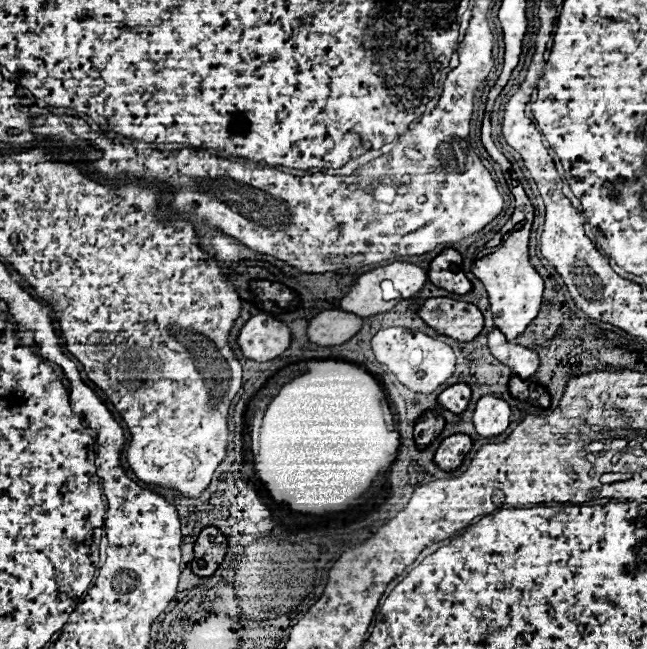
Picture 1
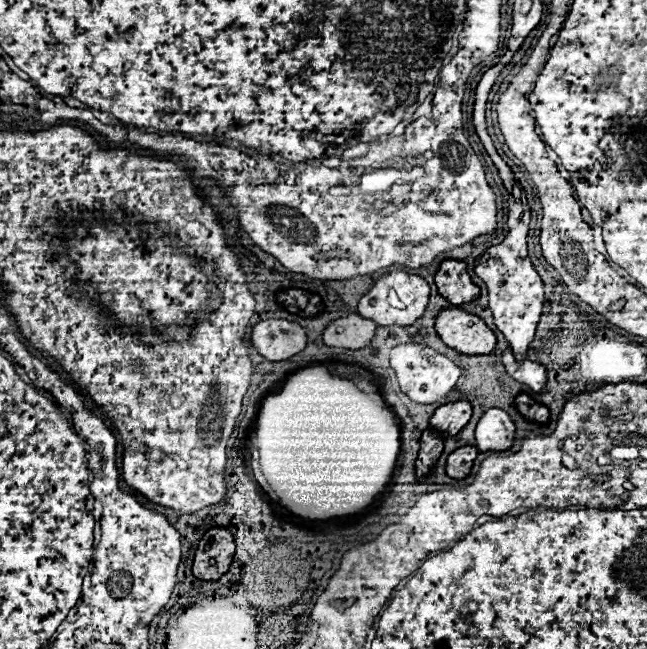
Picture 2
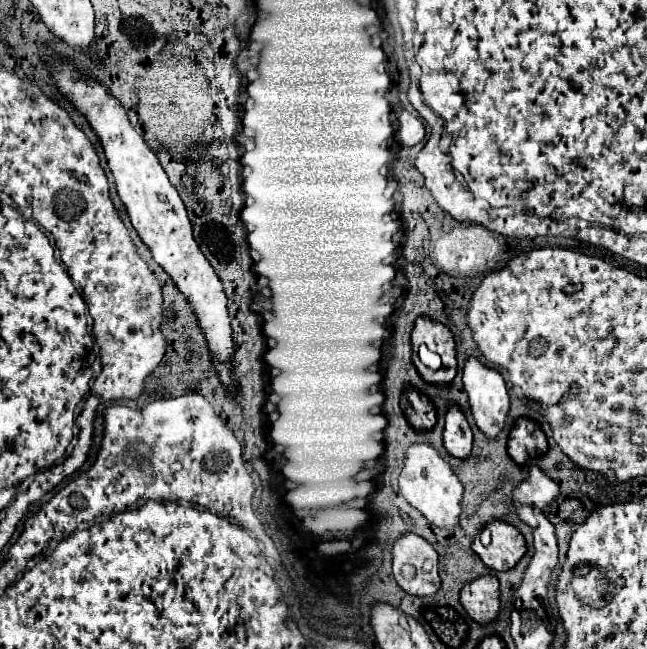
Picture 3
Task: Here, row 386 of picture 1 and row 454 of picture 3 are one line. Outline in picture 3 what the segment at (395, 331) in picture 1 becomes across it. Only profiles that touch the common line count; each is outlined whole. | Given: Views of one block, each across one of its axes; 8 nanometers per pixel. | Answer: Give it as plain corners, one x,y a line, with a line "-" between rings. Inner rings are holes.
410,446
406,460
404,460
404,468
400,474
400,494
416,508
424,514
424,518
438,528
446,528
452,530
458,526
460,514
462,514
462,482
458,480
458,476
454,474
454,470
450,468
450,464
446,464
438,452
428,446

